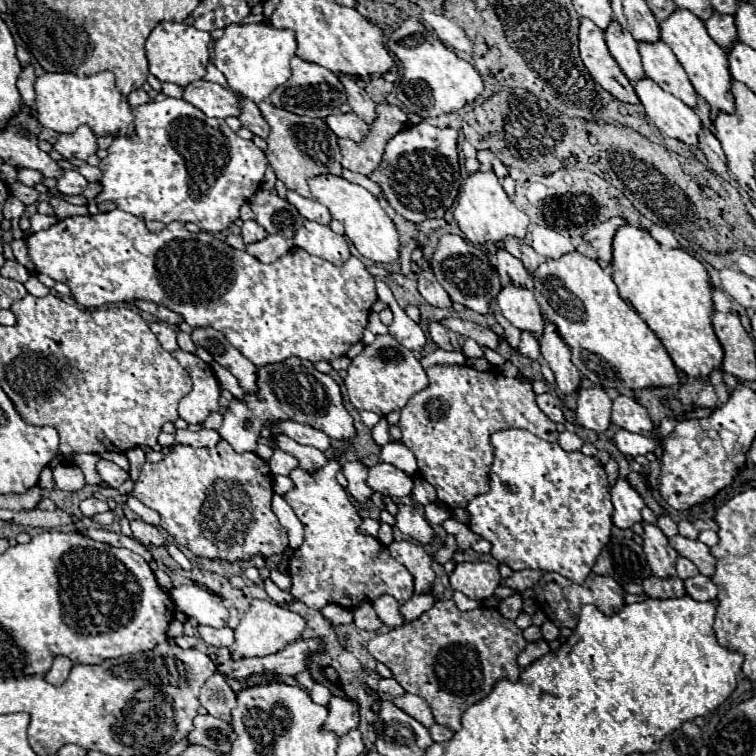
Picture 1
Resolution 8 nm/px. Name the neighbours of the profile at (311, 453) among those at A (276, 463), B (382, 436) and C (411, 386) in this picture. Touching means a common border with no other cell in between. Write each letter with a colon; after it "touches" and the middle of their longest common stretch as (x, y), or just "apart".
A: touches (289, 454)
B: apart
C: apart

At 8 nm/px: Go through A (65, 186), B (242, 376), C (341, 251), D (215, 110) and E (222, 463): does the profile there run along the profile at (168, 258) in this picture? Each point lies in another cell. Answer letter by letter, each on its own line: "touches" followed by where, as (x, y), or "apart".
A: apart
B: touches (229, 342)
C: touches (321, 257)
D: apart
E: apart

